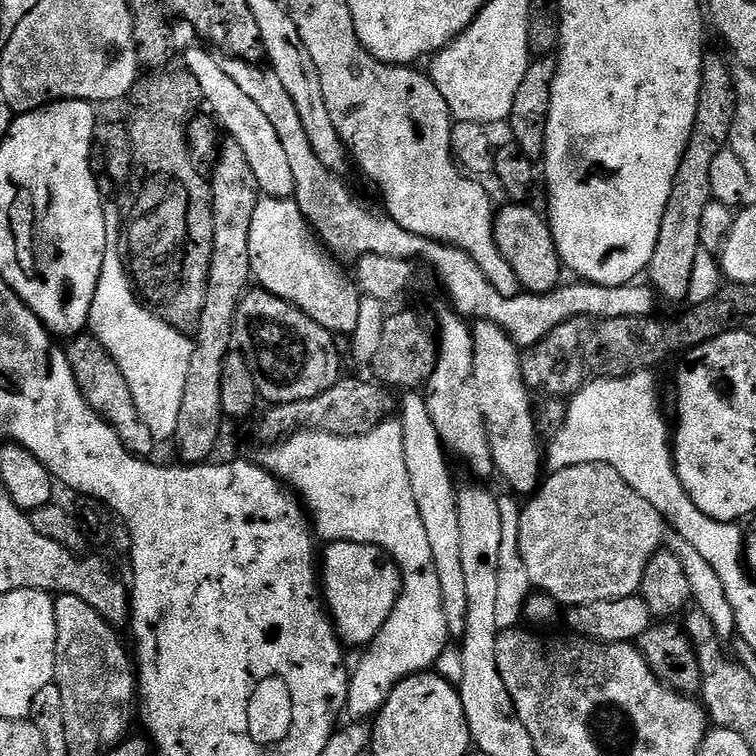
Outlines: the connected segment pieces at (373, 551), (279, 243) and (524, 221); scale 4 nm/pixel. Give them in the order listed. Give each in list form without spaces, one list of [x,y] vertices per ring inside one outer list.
[[[331,542],[325,548],[328,549],[325,552],[323,549],[318,576],[322,581],[322,599],[334,621],[336,634],[345,645],[367,646],[382,630],[382,626],[386,626],[386,618],[390,618],[390,614],[394,610],[402,587],[400,570],[392,561],[391,556],[378,546],[359,544],[358,542]]]
[[[264,196],[252,205],[253,217],[249,226],[249,266],[257,284],[263,291],[274,294],[286,302],[290,302],[298,310],[302,310],[318,326],[333,334],[350,334],[356,328],[356,306],[358,289],[345,270],[335,259],[324,250],[320,240],[313,233],[313,228],[303,217],[292,198]]]
[[[511,202],[503,205],[505,208],[495,213],[492,221],[494,230],[494,242],[498,254],[506,258],[510,270],[518,278],[521,289],[525,293],[536,293],[546,295],[554,291],[562,284],[560,272],[562,265],[560,255],[556,253],[556,243],[552,237],[552,229],[545,217],[540,216],[534,209],[528,208],[527,203],[513,204]]]

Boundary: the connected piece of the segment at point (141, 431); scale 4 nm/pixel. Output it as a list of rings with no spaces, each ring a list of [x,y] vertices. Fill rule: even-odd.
[[[81,334],[67,341],[66,355],[68,365],[72,368],[74,378],[78,382],[78,390],[88,405],[111,426],[114,434],[122,442],[122,446],[133,456],[151,457],[154,441],[146,422],[142,422],[142,414],[138,414],[138,406],[134,406],[134,394],[130,394],[130,386],[126,378],[118,370],[114,358],[110,358],[107,350],[91,335]]]

